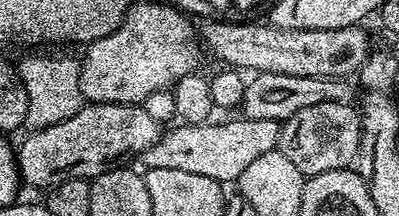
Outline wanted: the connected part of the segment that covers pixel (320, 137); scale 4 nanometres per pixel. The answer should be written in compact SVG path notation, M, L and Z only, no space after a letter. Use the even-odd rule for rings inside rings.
M347 102L310 104L281 125L278 148L306 176L349 169L360 153L360 111Z

